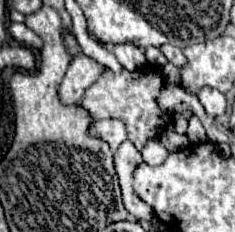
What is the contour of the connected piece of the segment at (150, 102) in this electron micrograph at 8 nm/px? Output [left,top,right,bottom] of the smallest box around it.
[81,68,171,150]

